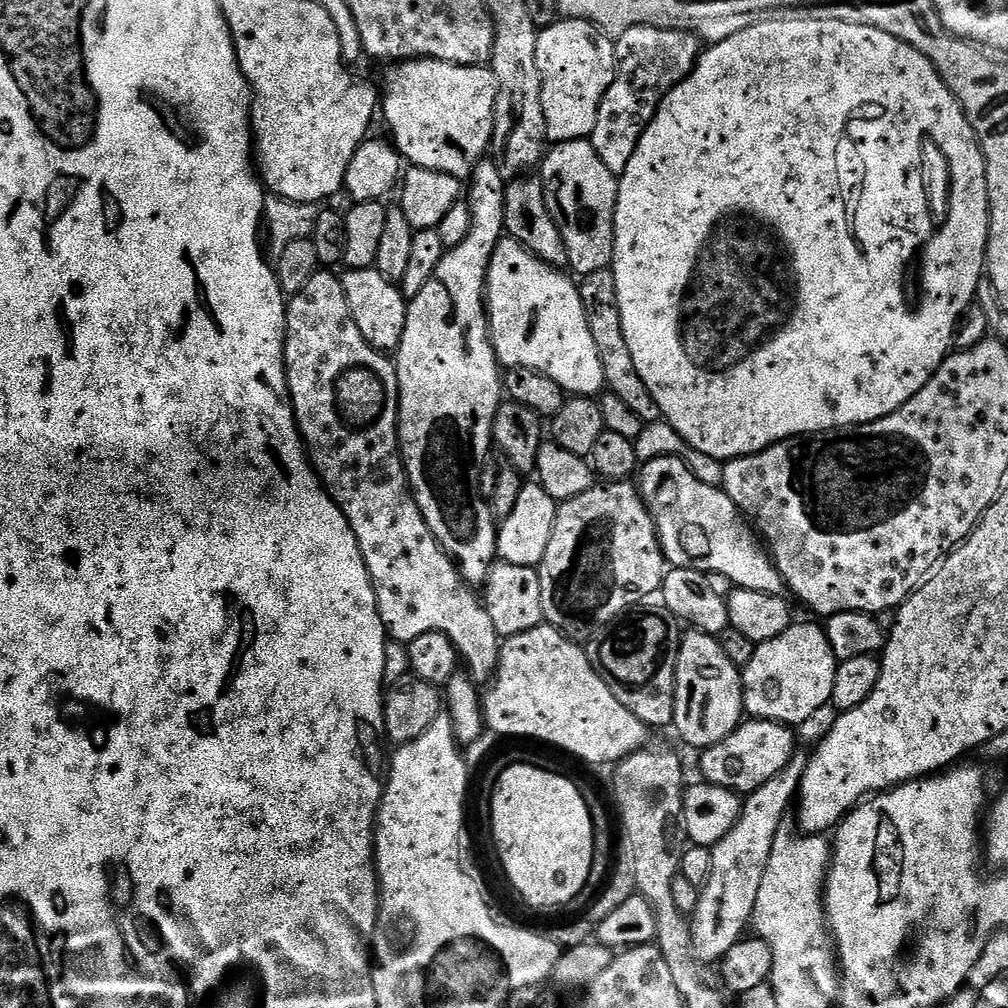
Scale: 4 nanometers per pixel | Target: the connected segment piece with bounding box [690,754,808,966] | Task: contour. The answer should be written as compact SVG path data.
M797 754L770 782L758 786L758 790L747 793L746 799L741 803L740 813L726 838L713 844L712 861L710 862L710 878L700 888L698 906L690 913L692 925L692 941L694 942L694 958L709 966L715 965L724 959L724 955L749 931L752 922L754 902L758 902L758 886L762 886L762 874L766 874L766 862L770 862L770 850L774 846L774 838L781 831L784 820L784 811L793 807L800 791L800 779L808 765L808 756Z

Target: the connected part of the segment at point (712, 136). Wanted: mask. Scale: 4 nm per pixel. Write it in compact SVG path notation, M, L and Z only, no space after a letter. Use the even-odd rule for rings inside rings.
M821 18L821 20L780 20L780 21L778 21L778 22L777 22L777 24L764 24L764 23L768 23L768 22L757 22L757 23L755 23L755 24L753 24L753 25L752 25L752 27L750 27L750 28L747 28L747 29L746 29L746 30L742 30L742 31L741 31L741 32L739 32L739 33L738 33L738 34L734 34L734 35L733 35L733 36L731 36L731 37L730 37L730 38L726 38L726 39L725 39L725 40L723 40L723 41L722 41L722 42L718 42L718 43L717 43L717 44L713 44L713 45L711 45L711 47L709 47L709 48L708 48L708 49L707 49L707 50L704 50L704 51L701 51L701 54L700 54L700 59L699 59L699 60L697 60L697 62L696 62L696 64L695 64L695 66L694 66L694 67L693 67L693 68L692 68L692 73L691 73L691 74L690 74L690 75L688 75L688 77L686 77L686 79L684 79L684 80L683 80L683 82L682 82L682 83L680 83L680 85L678 85L678 87L676 87L676 88L675 88L675 90L674 90L674 91L672 91L672 92L668 92L668 93L667 93L667 94L666 94L666 98L665 98L665 99L664 99L664 101L663 101L663 102L662 102L662 103L661 103L661 104L660 104L660 105L659 105L659 106L658 106L658 110L657 110L657 111L656 111L656 113L655 113L655 114L654 114L654 118L653 118L653 119L652 119L652 121L651 121L651 122L649 122L649 124L648 124L648 125L647 125L647 126L646 126L646 130L645 130L645 131L644 131L644 133L643 133L643 134L642 134L642 138L641 138L641 139L640 139L640 141L639 141L639 142L638 142L638 146L637 146L637 147L636 147L636 149L635 149L635 150L634 150L634 154L633 154L633 156L632 156L632 157L630 157L630 162L629 162L629 163L628 163L628 164L627 164L627 165L626 165L626 170L625 170L625 171L624 171L624 173L623 173L623 174L621 174L621 176L620 176L620 177L619 177L619 178L618 178L618 198L617 198L617 199L616 199L616 213L615 213L615 214L614 214L614 254L613 254L613 255L612 255L612 263L611 263L611 265L610 265L610 270L611 270L611 272L612 272L612 273L613 273L613 274L614 274L614 282L615 282L615 283L616 283L616 285L617 285L617 286L618 286L618 310L619 310L619 311L620 311L620 313L621 313L621 314L622 314L622 334L626 334L626 346L630 346L630 354L631 354L631 356L633 356L633 357L634 357L634 367L636 367L636 369L637 369L637 370L638 370L638 374L639 374L639 375L640 375L640 377L641 377L641 378L642 378L642 382L646 382L646 390L650 390L650 394L654 394L654 402L658 402L658 406L659 406L659 407L660 407L660 414L661 414L661 417L663 417L663 419L664 419L664 420L665 420L665 421L666 421L666 423L668 423L668 425L669 425L669 426L671 426L671 427L672 427L672 428L673 428L673 429L674 429L674 431L676 431L676 432L677 432L677 434L678 434L678 435L680 435L680 436L681 436L681 437L682 437L682 438L683 438L683 439L684 439L684 440L685 440L685 442L687 442L687 443L688 443L688 444L689 444L689 446L690 446L690 447L691 447L691 448L693 448L693 449L694 449L694 450L696 450L696 451L700 451L700 452L701 452L701 453L702 453L702 454L706 454L706 455L708 455L708 456L709 456L709 457L710 457L710 458L712 458L712 459L716 459L716 460L718 460L718 461L719 461L719 462L727 462L727 461L730 461L730 460L737 460L737 459L738 459L738 457L740 457L740 456L749 456L749 455L750 455L750 454L754 454L754 453L755 453L755 452L760 452L760 451L762 451L762 449L764 449L764 448L768 448L768 447L770 447L770 445L772 445L772 444L779 444L779 443L780 443L780 441L782 441L782 440L790 440L790 439L793 439L793 438L799 438L799 437L801 437L801 436L814 436L814 435L817 435L817 434L819 434L819 433L821 433L821 432L834 432L834 431L837 431L837 430L843 430L843 429L846 429L846 428L855 428L855 427L856 427L856 425L858 425L858 424L869 424L869 423L870 423L870 422L874 422L874 421L875 421L875 420L881 420L881 419L882 419L882 418L886 418L886 417L887 417L887 416L888 416L888 415L889 415L889 414L891 414L891 413L892 413L892 412L893 412L893 411L894 411L894 410L898 410L898 409L899 409L899 408L901 408L901 407L902 407L902 405L903 405L903 404L904 404L904 403L905 403L905 402L907 402L907 401L908 401L908 400L909 400L909 399L910 399L910 398L914 398L914 394L918 394L918 390L922 390L922 386L926 386L926 382L930 382L930 378L931 378L931 377L932 377L932 375L934 375L934 373L936 373L936 372L937 372L937 370L938 370L938 369L939 369L939 368L940 368L940 363L942 363L942 362L943 362L943 361L944 361L944 359L946 359L946 358L947 358L947 357L948 357L948 355L949 355L949 354L950 354L950 349L951 349L951 348L952 348L952 347L953 347L953 344L954 344L954 337L955 337L955 336L956 336L956 335L957 335L957 331L958 331L958 325L959 325L959 324L960 324L960 323L961 323L961 320L962 320L962 317L963 317L963 316L964 316L964 315L965 315L965 312L966 312L966 311L968 311L968 309L969 309L969 307L970 307L970 305L971 305L971 304L972 304L972 303L973 303L973 301L975 301L975 300L976 300L976 299L977 299L977 298L975 298L975 296L976 296L976 287L978 287L978 286L979 286L979 284L980 284L980 276L981 276L981 280L982 280L982 277L983 277L983 276L984 276L984 275L985 275L985 272L986 272L986 257L987 257L987 255L988 255L988 179L987 179L987 178L986 178L986 170L987 170L987 169L988 169L988 167L987 167L987 166L986 166L986 165L984 165L984 155L983 155L983 154L982 154L982 150L981 150L981 149L980 149L980 143L979 143L979 142L978 142L978 138L977 138L977 137L976 137L976 135L975 135L975 134L974 134L974 130L973 130L973 129L972 129L972 127L971 127L971 126L970 126L970 122L969 122L969 121L968 121L968 119L967 119L967 118L966 118L966 114L965 114L965 113L964 113L964 111L963 111L963 110L962 110L962 106L961 106L961 105L960 105L960 103L959 103L959 102L957 102L957 100L956 100L956 99L955 99L955 98L954 98L954 94L953 94L953 93L952 93L952 92L951 92L951 90L950 90L950 89L949 89L949 88L947 88L947 86L945 86L945 85L944 85L944 80L943 80L943 78L942 78L942 77L941 77L941 76L939 76L939 74L937 74L937 72L936 72L936 68L935 68L935 66L933 66L933 64L932 64L932 63L930 63L930 61L928 61L928 59L927 59L927 58L926 58L926 57L925 57L925 56L923 56L923 55L922 55L922 54L918 54L918 50L914 50L914 49L913 49L913 48L912 48L912 47L910 47L910 46L909 46L909 45L908 45L908 44L904 44L904 43L903 43L903 42L902 42L902 41L901 41L901 40L899 40L899 39L898 39L898 38L894 38L894 37L893 37L893 36L891 36L891 35L890 35L890 34L886 34L886 33L885 33L885 32L883 32L883 31L882 31L882 30L878 30L878 29L877 29L877 28L872 28L872 27L871 27L871 26L869 26L869 25L868 25L868 24L866 24L866 23L863 23L863 22L849 22L849 21L847 21L847 20L830 20L830 19L827 19L827 18ZM928 144L929 144L929 146L930 146L930 147L932 147L932 148L933 148L933 150L934 150L934 151L936 151L936 152L937 152L937 154L938 154L938 155L940 155L940 156L941 156L941 160L940 160L940 162L941 162L941 164L942 164L942 165L943 165L943 166L944 166L944 167L946 167L946 168L948 168L948 180L949 180L949 182L950 182L950 183L952 183L952 189L950 189L950 190L949 190L949 192L948 192L948 213L946 213L946 214L945 214L945 216L944 216L944 225L942 225L942 226L941 226L941 228L940 228L940 229L938 229L938 230L937 230L937 232L936 232L936 220L935 220L935 218L934 218L934 217L932 217L932 203L934 203L934 202L935 202L935 200L936 200L936 196L935 196L935 194L934 194L934 193L932 193L932 192L928 192L928 188L927 188L927 186L926 186L926 185L924 185L924 160L926 160L926 159L928 159L928 158L929 158L929 156L930 156L930 154L929 154L929 152L928 152ZM727 216L753 216L753 218L754 218L754 219L756 219L756 220L761 220L761 222L762 222L762 223L764 223L764 224L765 224L765 226L766 226L766 227L768 227L768 228L773 228L773 230L774 230L774 231L776 231L776 236L777 236L777 238L778 238L778 239L780 239L780 240L781 240L781 242L782 242L782 243L784 243L784 248L785 248L785 250L786 250L786 251L788 251L788 260L789 260L789 262L790 262L790 263L792 263L792 272L788 272L788 268L787 268L787 266L786 266L786 265L784 265L784 264L783 264L783 262L782 262L782 261L780 261L780 252L779 252L779 250L778 250L778 249L776 249L776 244L775 244L775 242L774 242L774 241L772 241L772 240L771 240L771 238L770 238L770 237L768 237L768 236L767 236L767 234L766 234L766 233L764 233L764 232L759 232L759 230L758 230L758 229L756 229L756 228L743 228L743 226L742 226L742 225L740 225L740 224L728 224L728 225L726 225L726 226L725 226L725 228L720 228L720 229L718 229L718 230L717 230L717 232L716 232L716 233L714 233L714 234L713 234L713 236L712 236L712 231L714 231L714 230L715 230L715 228L716 228L716 227L718 227L718 226L719 226L719 224L720 224L720 223L722 223L722 222L723 222L723 220L724 220L724 219L726 219L726 218L727 218ZM919 252L920 252L920 305L918 305L918 306L917 306L917 308L916 308L916 309L914 309L914 310L913 310L913 312L911 312L911 310L910 310L910 309L908 309L908 300L907 300L907 298L906 298L906 297L904 297L904 275L906 275L906 274L907 274L907 272L908 272L908 267L910 267L910 266L911 266L911 264L912 264L912 259L914 259L914 258L915 258L915 256L916 256L916 255L918 255L918 254L919 254Z

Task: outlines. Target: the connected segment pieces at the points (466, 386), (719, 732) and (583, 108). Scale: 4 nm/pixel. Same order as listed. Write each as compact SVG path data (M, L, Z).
M492 158L481 160L466 184L470 234L466 234L458 246L445 251L434 278L408 301L402 342L394 353L400 387L400 451L404 457L404 469L408 471L408 481L412 484L412 495L440 548L452 559L461 578L469 586L483 585L497 559L498 521L492 515L491 503L480 497L480 467L488 451L493 451L492 427L496 411L502 403L502 365L488 336L486 285L492 255L505 235L505 202L506 181L500 173L499 164Z
M688 630L683 633L680 649L678 650L678 658L676 659L676 693L674 694L674 729L695 750L703 750L714 746L718 742L722 742L722 738L726 738L735 728L739 728L742 721L745 719L746 713L744 710L744 682L742 679L741 669L736 667L734 662L730 662L730 658L726 658L726 650L722 650L719 639L715 636L707 636L705 632Z
M561 18L538 32L538 74L542 78L542 114L546 114L546 130L552 144L571 140L587 140L598 122L602 98L616 77L616 46L605 33L588 20Z

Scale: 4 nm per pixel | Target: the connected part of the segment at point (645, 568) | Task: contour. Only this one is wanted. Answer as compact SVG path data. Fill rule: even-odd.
M600 482L595 486L588 488L582 494L578 494L572 500L565 500L557 507L556 525L554 534L550 534L550 546L546 546L546 554L542 562L538 565L540 581L542 582L542 614L544 623L552 625L553 628L565 633L569 640L577 642L591 641L603 628L616 620L625 612L643 605L647 596L652 596L661 591L664 583L664 574L666 571L666 561L664 551L660 548L660 541L656 539L656 528L652 525L652 517L648 514L648 507L640 497L640 489L632 482Z

